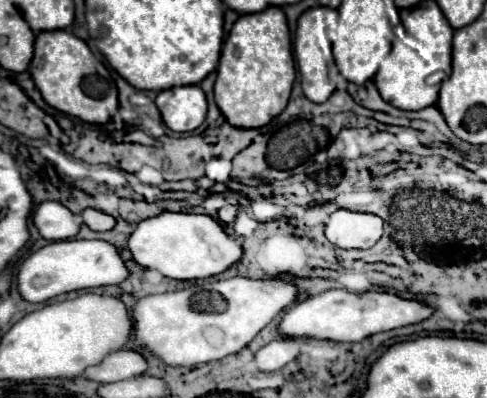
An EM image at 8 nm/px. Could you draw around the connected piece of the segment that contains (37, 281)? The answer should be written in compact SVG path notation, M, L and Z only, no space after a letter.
M67 239L53 241L29 259L23 261L19 269L19 293L31 303L43 303L55 295L63 295L79 289L93 289L103 285L119 285L129 277L129 269L119 255L119 249L107 241L83 241Z

